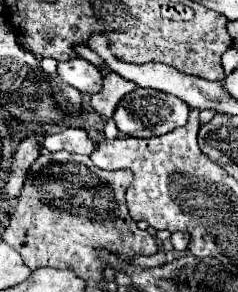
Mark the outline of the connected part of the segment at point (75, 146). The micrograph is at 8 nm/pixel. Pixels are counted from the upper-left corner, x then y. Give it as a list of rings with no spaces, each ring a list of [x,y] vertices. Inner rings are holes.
[[[66,128],[54,134],[46,134],[44,142],[42,142],[42,150],[48,152],[76,152],[76,154],[84,154],[90,156],[94,152],[96,144],[90,140],[90,136],[86,134],[86,130],[82,128]]]

